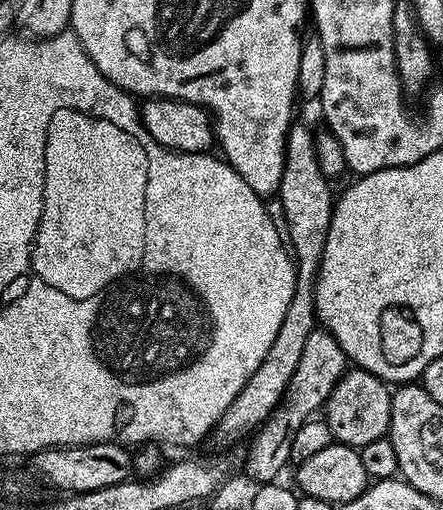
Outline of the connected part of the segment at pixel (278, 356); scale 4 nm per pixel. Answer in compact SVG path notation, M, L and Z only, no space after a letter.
M292 125L287 132L285 144L285 172L281 172L281 184L277 201L283 209L283 222L287 225L285 238L293 255L293 289L289 308L281 320L281 329L277 332L277 340L273 340L273 348L265 352L265 360L261 360L261 368L253 372L253 376L245 379L241 392L228 402L217 419L217 430L227 438L235 438L238 434L248 434L258 429L267 417L274 412L287 386L293 380L293 372L297 372L297 364L301 364L301 352L309 337L309 332L317 329L315 317L315 276L319 272L321 256L325 252L325 240L329 240L329 224L333 220L336 195L331 195L332 183L321 172L319 162L320 147L315 146L315 134L307 126Z

